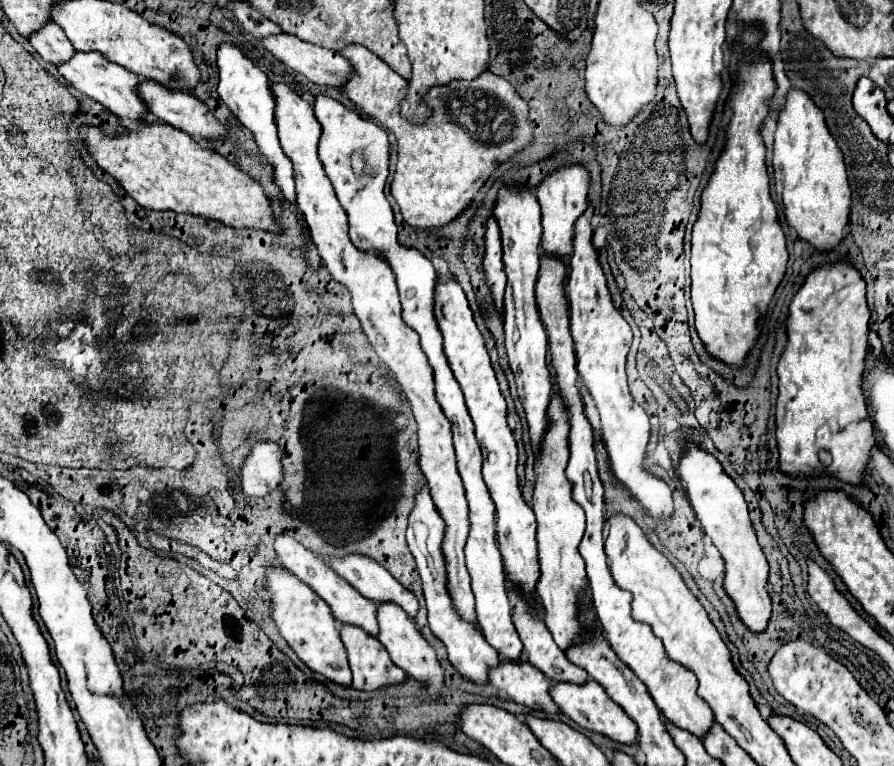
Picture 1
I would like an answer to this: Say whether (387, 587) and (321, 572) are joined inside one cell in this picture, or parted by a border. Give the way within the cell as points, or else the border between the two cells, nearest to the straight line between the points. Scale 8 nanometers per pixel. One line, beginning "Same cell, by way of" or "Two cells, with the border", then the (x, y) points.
Two cells, with the border (326, 560), (330, 567), (342, 579), (345, 579), (352, 585), (357, 592), (360, 592), (371, 602), (375, 601), (377, 604)

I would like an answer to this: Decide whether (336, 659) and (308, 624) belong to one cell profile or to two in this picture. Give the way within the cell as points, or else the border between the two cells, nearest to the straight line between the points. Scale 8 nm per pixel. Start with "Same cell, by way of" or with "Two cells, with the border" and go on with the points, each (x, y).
Same cell, by way of (318, 656)

